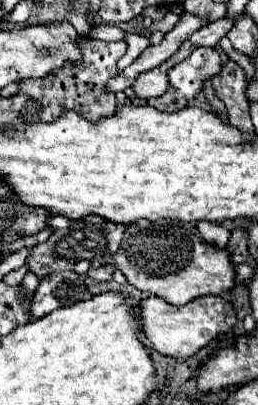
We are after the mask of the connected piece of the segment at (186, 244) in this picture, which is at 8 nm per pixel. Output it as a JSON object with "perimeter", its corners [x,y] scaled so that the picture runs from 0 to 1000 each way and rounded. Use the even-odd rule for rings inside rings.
{"perimeter":[[[531,543],[492,558],[438,642],[516,711],[686,756],[795,726],[872,726],[911,701],[911,657],[888,622],[787,598],[733,548]]]}

